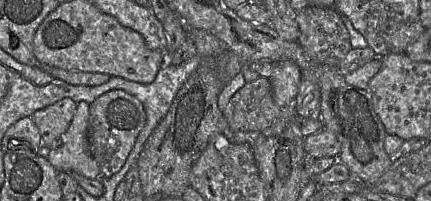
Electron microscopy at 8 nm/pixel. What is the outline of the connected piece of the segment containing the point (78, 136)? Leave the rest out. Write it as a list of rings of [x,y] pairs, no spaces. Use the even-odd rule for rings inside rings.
[[[78,102],[67,130],[45,150],[45,157],[58,172],[77,172],[89,179],[100,178],[100,168],[88,146],[89,103]]]

